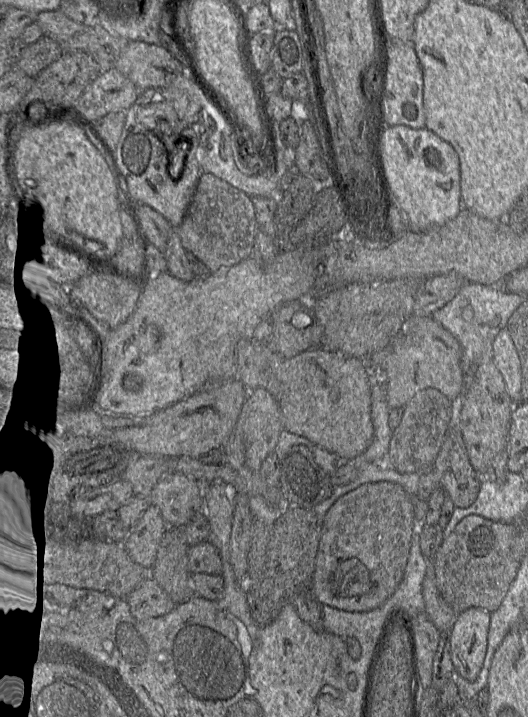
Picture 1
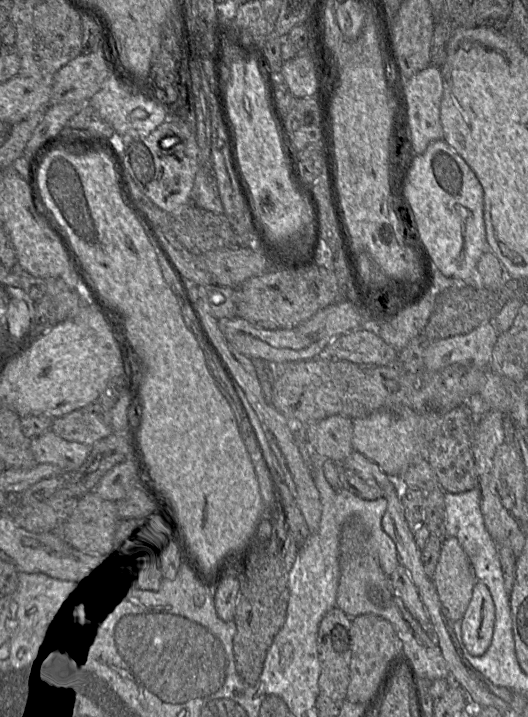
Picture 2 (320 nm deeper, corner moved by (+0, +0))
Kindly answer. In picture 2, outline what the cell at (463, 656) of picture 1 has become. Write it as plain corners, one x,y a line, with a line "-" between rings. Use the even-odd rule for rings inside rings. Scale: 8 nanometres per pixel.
477,580
462,619
462,639
472,656
482,656
491,645
495,624
495,606
488,587

